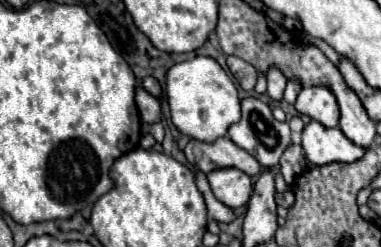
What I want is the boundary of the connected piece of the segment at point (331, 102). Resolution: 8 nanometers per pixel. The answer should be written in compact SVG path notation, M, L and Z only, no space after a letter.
M306 87L298 93L296 109L302 115L308 115L320 121L324 127L336 127L340 119L340 109L332 91L324 87Z

